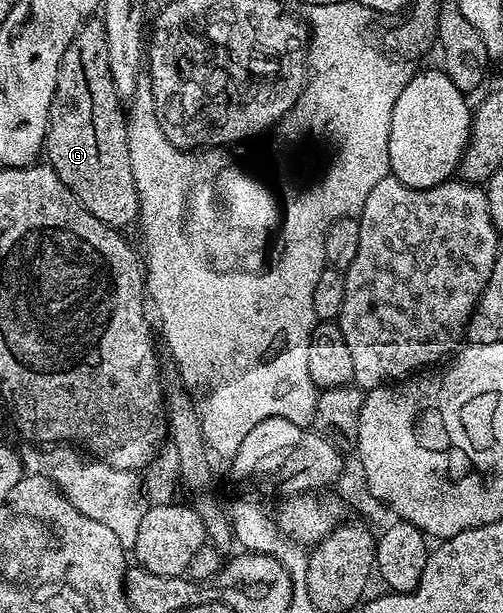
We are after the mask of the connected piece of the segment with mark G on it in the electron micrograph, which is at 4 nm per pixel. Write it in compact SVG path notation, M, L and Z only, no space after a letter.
M100 20L84 22L71 44L67 44L67 52L63 52L61 57L55 96L49 109L49 130L45 134L43 154L59 180L63 180L68 190L81 201L83 208L87 208L87 212L91 212L95 220L103 220L103 224L114 228L126 228L132 222L134 225L139 218L135 176L131 176L129 163L126 121L123 100L115 92L115 84L111 80L111 64L107 64L105 23Z

